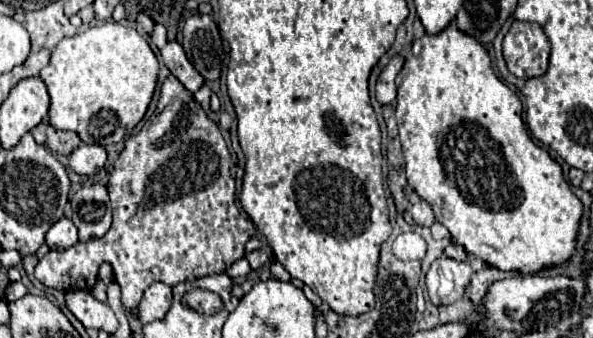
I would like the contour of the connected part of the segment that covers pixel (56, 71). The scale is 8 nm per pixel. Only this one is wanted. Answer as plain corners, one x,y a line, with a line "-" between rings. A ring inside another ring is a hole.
114,21
60,41
40,79
50,93
49,124
78,133
90,145
100,141
102,131
102,147
108,147
122,141
144,117
158,79
158,59
136,29

